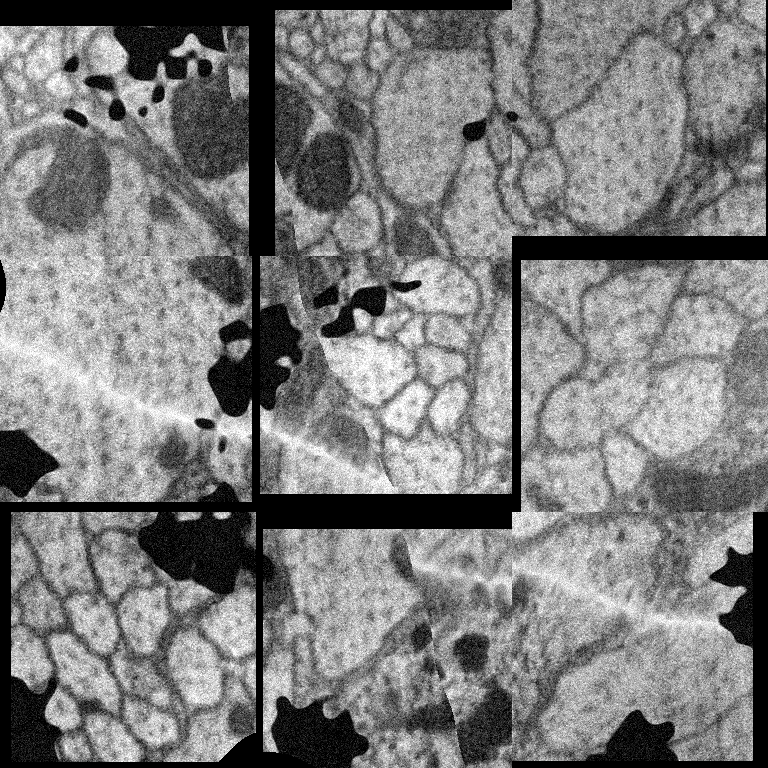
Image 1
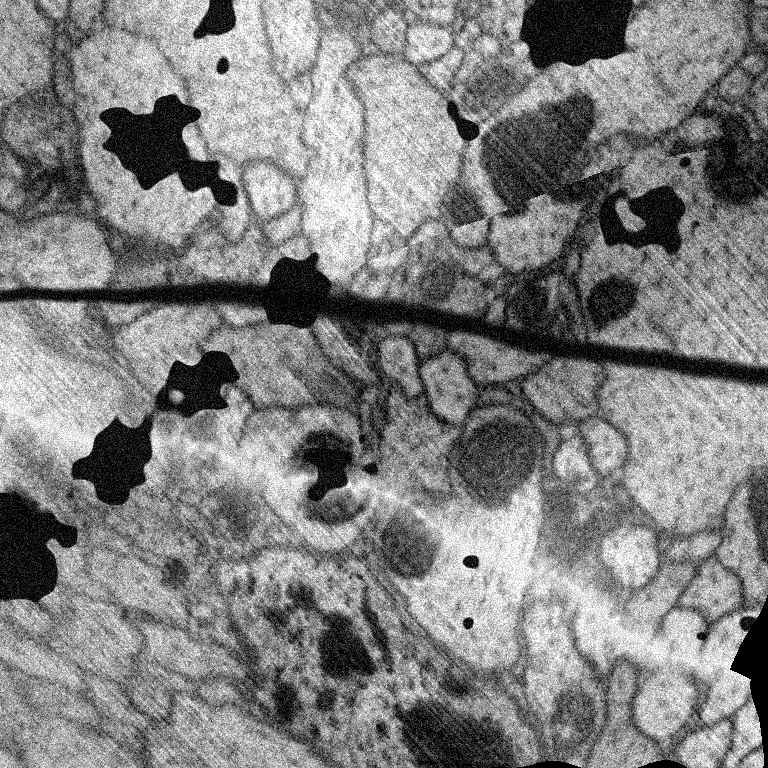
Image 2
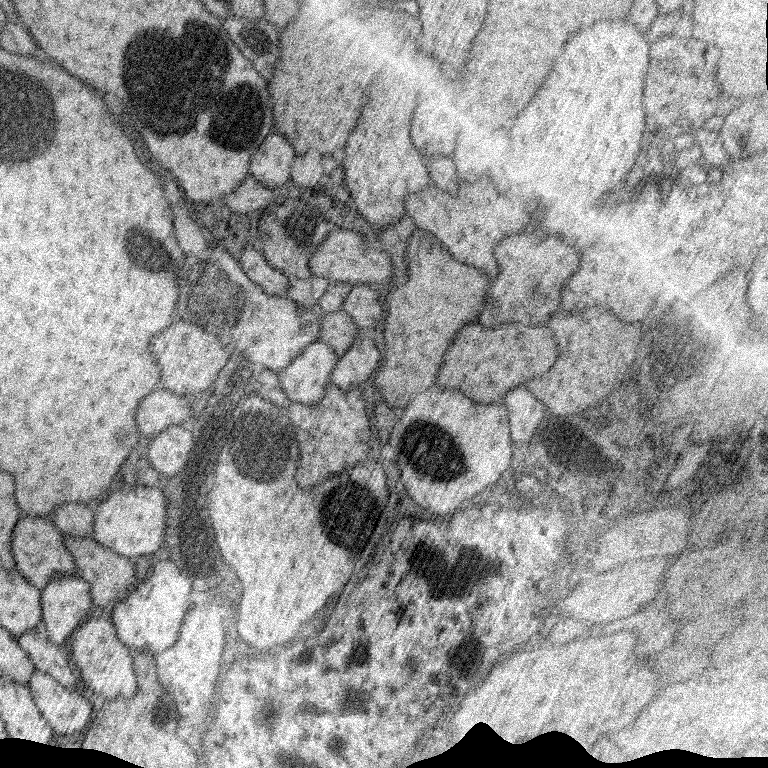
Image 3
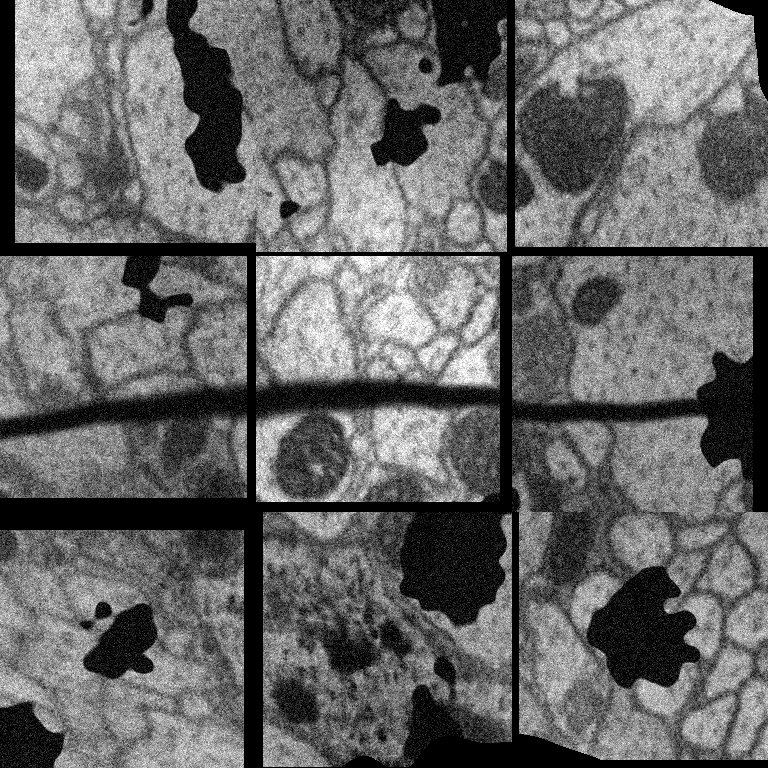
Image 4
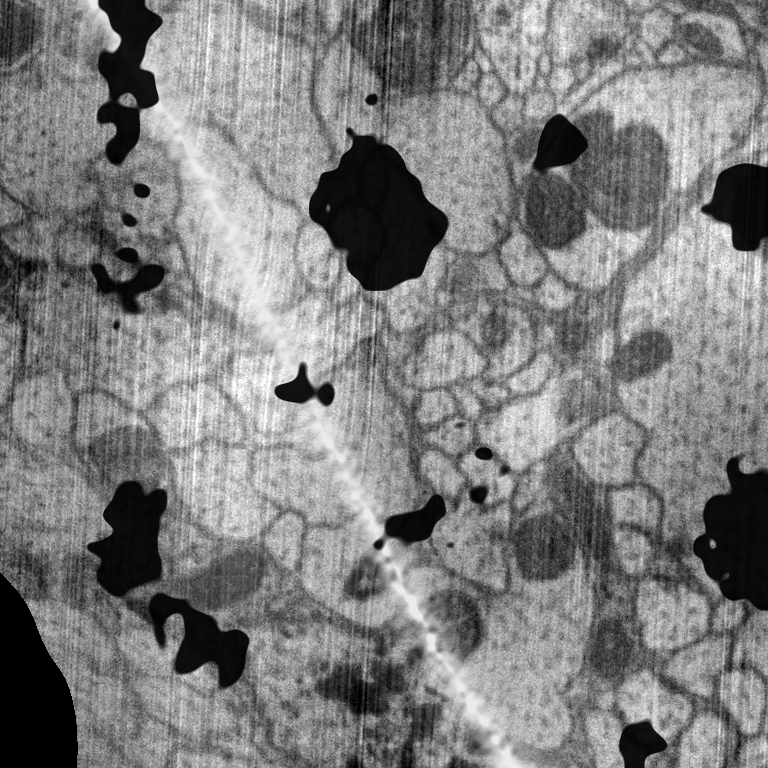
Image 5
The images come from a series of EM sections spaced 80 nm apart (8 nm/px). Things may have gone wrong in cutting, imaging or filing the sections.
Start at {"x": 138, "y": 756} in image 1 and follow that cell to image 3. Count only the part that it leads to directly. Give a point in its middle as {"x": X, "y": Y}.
{"x": 26, "y": 731}

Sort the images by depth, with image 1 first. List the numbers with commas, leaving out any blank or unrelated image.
1, 5, 3, 4, 2

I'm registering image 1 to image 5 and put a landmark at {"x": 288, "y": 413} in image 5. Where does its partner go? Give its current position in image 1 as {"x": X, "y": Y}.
{"x": 606, "y": 330}

